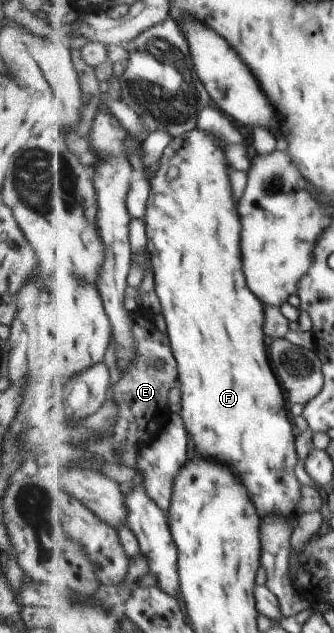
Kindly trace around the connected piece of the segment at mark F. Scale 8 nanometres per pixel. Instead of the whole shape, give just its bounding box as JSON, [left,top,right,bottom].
[145,130,304,519]

